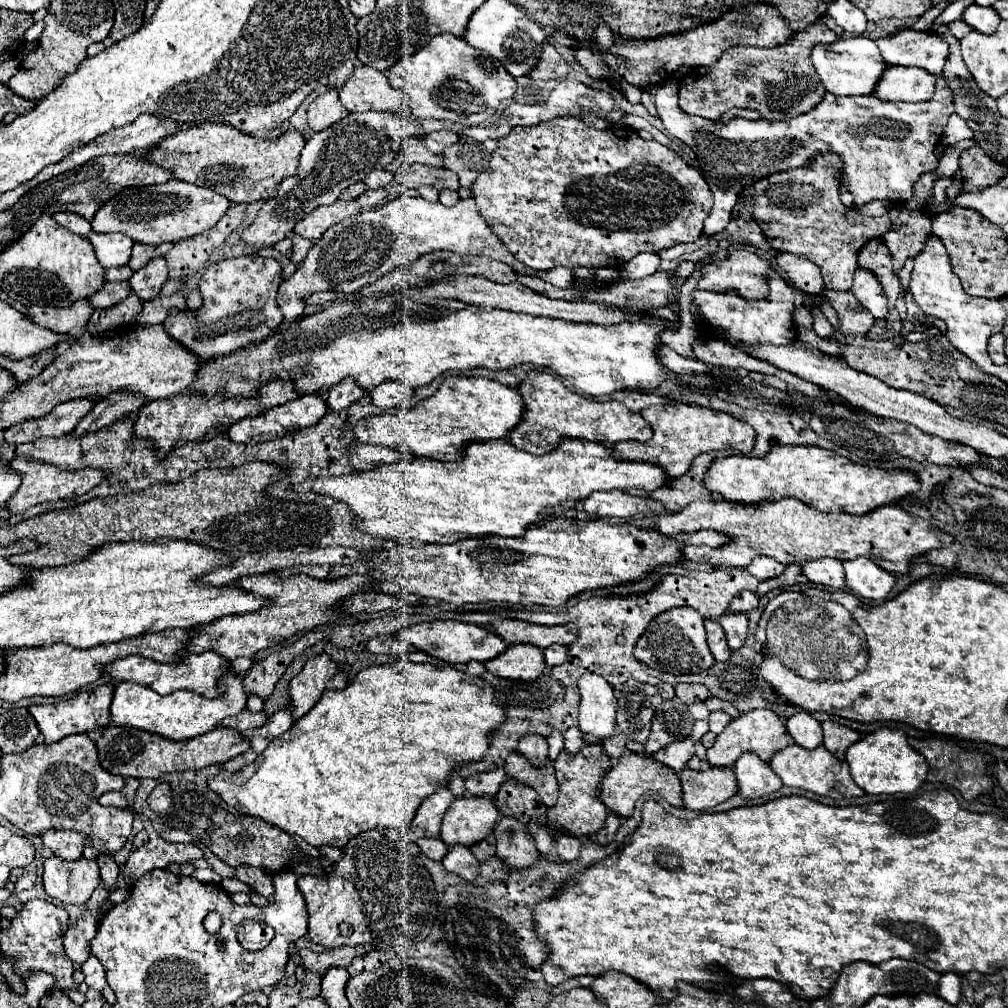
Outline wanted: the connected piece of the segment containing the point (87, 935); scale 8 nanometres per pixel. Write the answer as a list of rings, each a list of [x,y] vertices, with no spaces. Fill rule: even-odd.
[[[98,910],[84,912],[84,916],[78,920],[78,924],[70,926],[70,930],[66,932],[64,948],[66,948],[66,956],[74,964],[82,965],[90,956],[90,940],[94,938],[96,928],[98,928],[96,916],[98,916]]]

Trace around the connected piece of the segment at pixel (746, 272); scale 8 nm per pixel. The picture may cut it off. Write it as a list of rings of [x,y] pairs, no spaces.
[[[732,250],[724,262],[708,262],[700,270],[698,288],[708,292],[738,292],[742,298],[760,300],[768,294],[764,274],[770,270],[768,260],[748,250]]]

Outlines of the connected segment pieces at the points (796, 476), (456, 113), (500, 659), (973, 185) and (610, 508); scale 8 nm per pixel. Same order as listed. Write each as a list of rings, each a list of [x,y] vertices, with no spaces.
[[[774,446],[764,458],[718,458],[708,468],[704,482],[712,494],[720,494],[730,502],[758,504],[792,496],[822,512],[846,514],[866,514],[920,490],[920,480],[914,472],[854,464],[836,452],[818,446]]]
[[[452,34],[434,36],[426,48],[398,60],[384,74],[396,90],[408,94],[410,112],[418,120],[444,120],[460,126],[486,122],[516,92],[516,80],[504,70],[500,60],[468,46],[468,42]]]
[[[516,644],[508,646],[502,654],[492,660],[484,662],[486,670],[494,676],[502,678],[520,678],[520,680],[534,680],[544,674],[546,662],[542,650],[532,644]]]
[[[980,146],[964,150],[960,156],[960,178],[968,192],[980,192],[996,184],[1006,174],[1006,164],[994,162]]]
[[[622,490],[596,492],[580,502],[578,510],[590,518],[632,518],[636,514],[666,514],[664,506],[652,498],[638,498]]]

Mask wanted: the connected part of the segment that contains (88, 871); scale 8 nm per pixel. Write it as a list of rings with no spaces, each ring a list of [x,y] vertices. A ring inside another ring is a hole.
[[[52,856],[44,862],[44,890],[64,904],[84,906],[100,882],[100,868],[94,860],[66,862]]]

